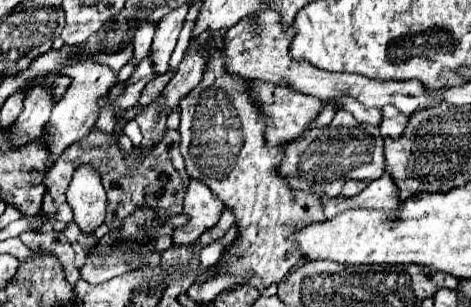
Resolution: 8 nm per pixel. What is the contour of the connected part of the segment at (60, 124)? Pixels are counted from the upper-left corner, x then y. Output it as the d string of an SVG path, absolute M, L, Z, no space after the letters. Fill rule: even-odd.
M82 60L74 66L64 66L62 68L66 76L72 78L68 90L64 92L64 96L54 104L52 108L52 116L46 124L50 136L46 138L46 144L50 148L50 160L56 162L60 158L60 154L64 152L64 148L68 148L70 144L82 140L90 128L96 124L98 120L98 112L100 112L100 100L110 92L110 88L116 84L118 74L108 66L108 64L100 64L96 60Z

